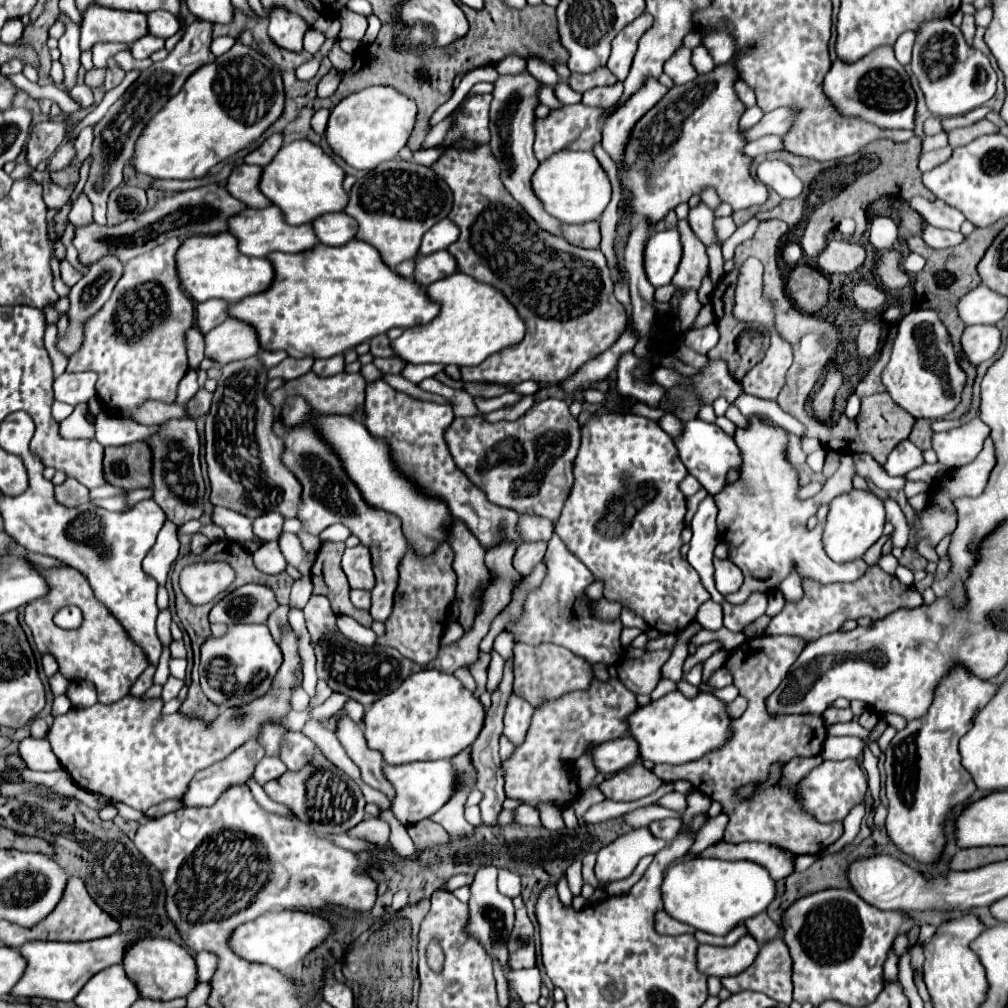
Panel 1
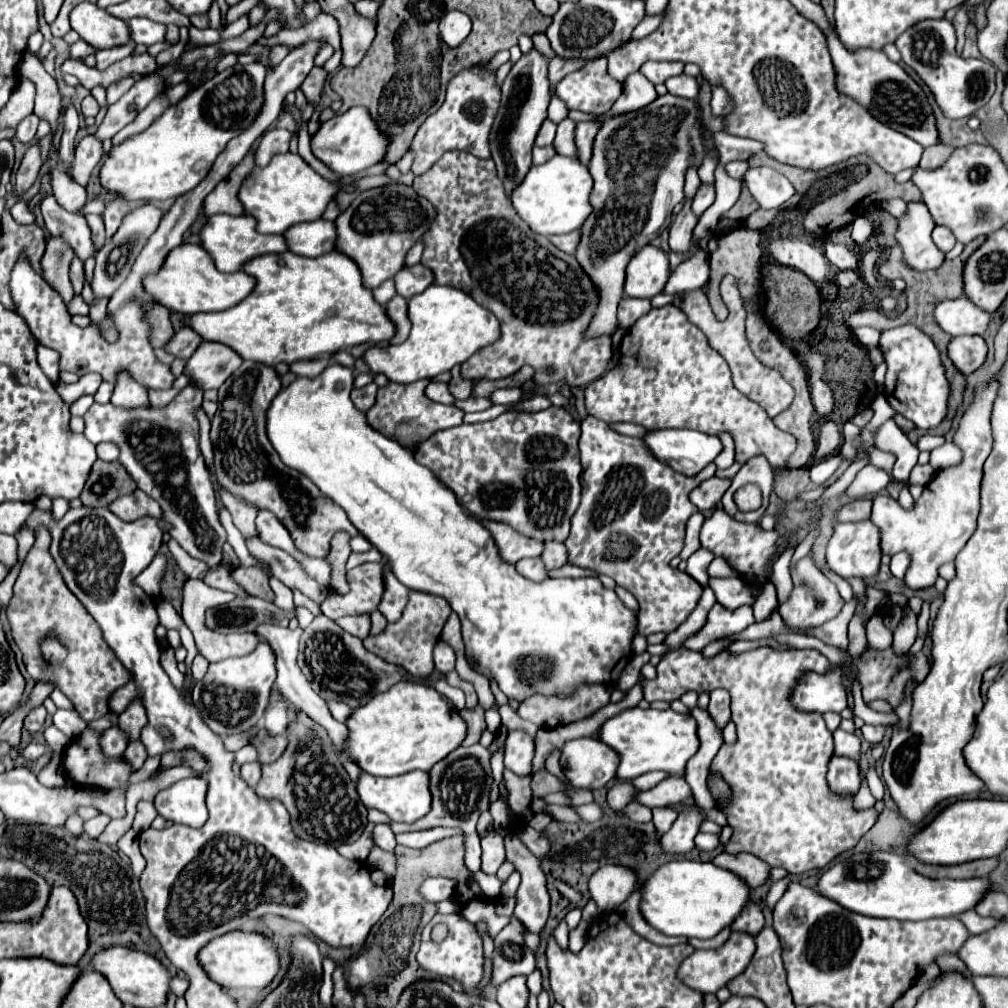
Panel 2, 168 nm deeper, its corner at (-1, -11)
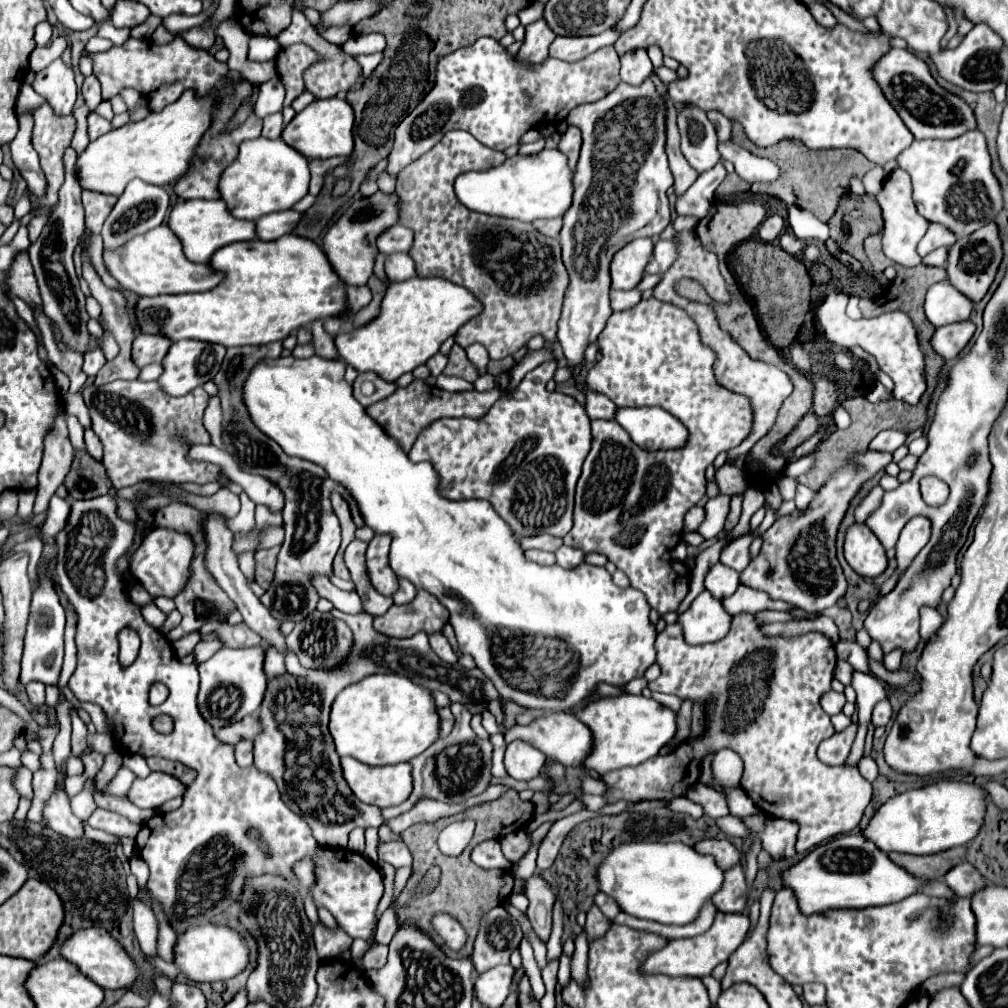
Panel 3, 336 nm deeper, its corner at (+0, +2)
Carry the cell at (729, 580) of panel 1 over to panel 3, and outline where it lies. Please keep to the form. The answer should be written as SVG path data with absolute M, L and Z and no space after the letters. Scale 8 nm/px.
M714 564L710 568L710 572L706 574L706 590L710 590L712 596L716 596L718 600L724 600L728 596L732 596L736 592L736 588L740 586L738 582L738 572L724 566L724 564Z

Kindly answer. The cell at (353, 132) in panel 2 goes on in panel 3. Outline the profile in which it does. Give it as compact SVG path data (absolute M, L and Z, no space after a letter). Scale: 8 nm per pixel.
M328 98L328 100L314 100L308 108L298 112L294 120L284 128L282 140L300 150L306 158L334 158L334 156L350 156L354 150L354 110L346 100Z

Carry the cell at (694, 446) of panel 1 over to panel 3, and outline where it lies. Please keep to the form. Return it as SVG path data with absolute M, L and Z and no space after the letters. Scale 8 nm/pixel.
M618 408L616 422L646 450L678 450L688 444L688 428L662 408Z

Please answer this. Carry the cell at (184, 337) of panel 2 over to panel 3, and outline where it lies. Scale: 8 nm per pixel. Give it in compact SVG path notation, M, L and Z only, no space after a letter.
M140 334L136 336L132 360L136 360L136 366L140 368L152 362L162 362L170 346L172 346L172 340L162 334Z

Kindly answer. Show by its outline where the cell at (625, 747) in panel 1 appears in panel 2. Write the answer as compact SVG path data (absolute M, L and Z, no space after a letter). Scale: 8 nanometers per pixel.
M595 737L565 741L561 749L561 769L571 787L603 789L615 779L619 755Z

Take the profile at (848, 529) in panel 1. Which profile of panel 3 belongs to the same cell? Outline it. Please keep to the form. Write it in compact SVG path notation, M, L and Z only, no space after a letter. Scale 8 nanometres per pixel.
M854 522L844 536L844 558L860 574L876 578L888 566L886 552L880 540L866 524Z

